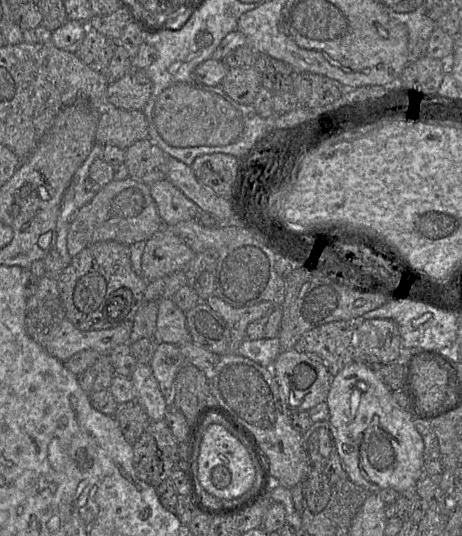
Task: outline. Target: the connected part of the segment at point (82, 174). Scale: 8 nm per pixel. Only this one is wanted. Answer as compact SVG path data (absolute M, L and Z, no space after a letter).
M95 143L90 154L83 164L77 169L72 177L70 185L66 189L60 207L60 213L56 223L56 242L55 248L60 253L64 265L71 262L71 255L67 249L67 235L69 226L84 205L89 203L97 191L88 191L85 188L85 181L89 177L89 169L91 164L101 158L103 145Z

